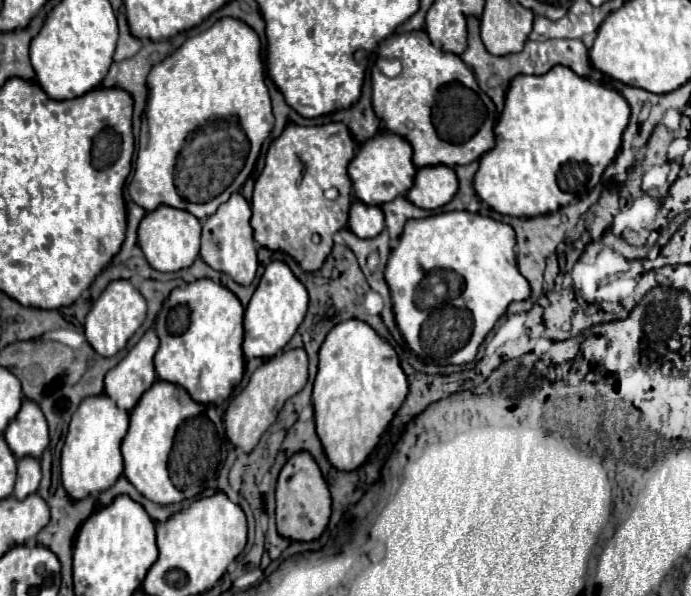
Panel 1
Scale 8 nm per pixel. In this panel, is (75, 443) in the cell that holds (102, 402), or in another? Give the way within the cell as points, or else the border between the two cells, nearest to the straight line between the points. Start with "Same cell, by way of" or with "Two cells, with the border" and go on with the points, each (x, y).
Same cell, by way of (79, 445)

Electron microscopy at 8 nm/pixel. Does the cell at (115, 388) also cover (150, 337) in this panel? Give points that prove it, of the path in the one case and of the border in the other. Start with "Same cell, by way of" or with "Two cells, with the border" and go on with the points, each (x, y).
Same cell, by way of (126, 367), (137, 361)

